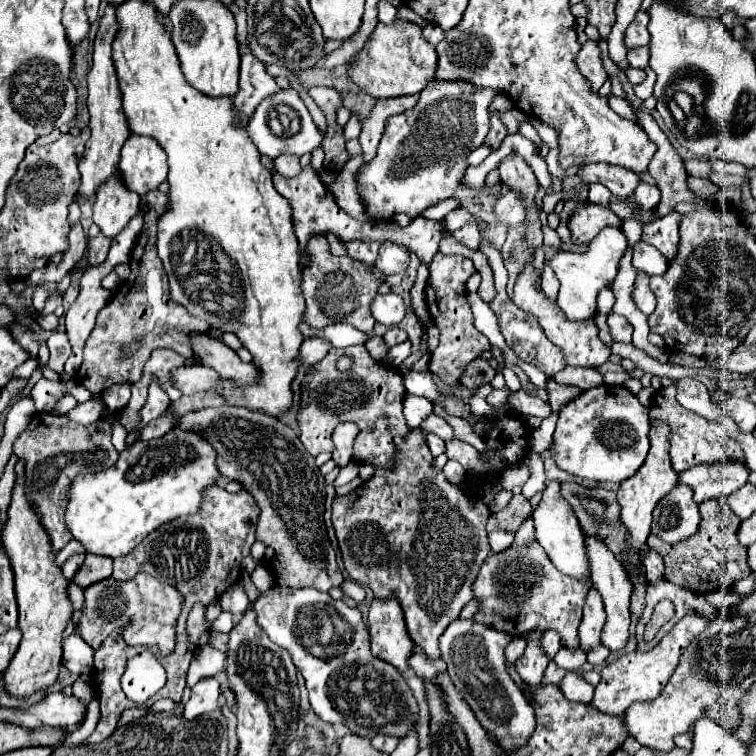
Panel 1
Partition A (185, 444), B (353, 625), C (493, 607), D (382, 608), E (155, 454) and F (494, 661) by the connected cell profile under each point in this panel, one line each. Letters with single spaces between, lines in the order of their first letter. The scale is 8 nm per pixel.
A E
B
C
D
F

